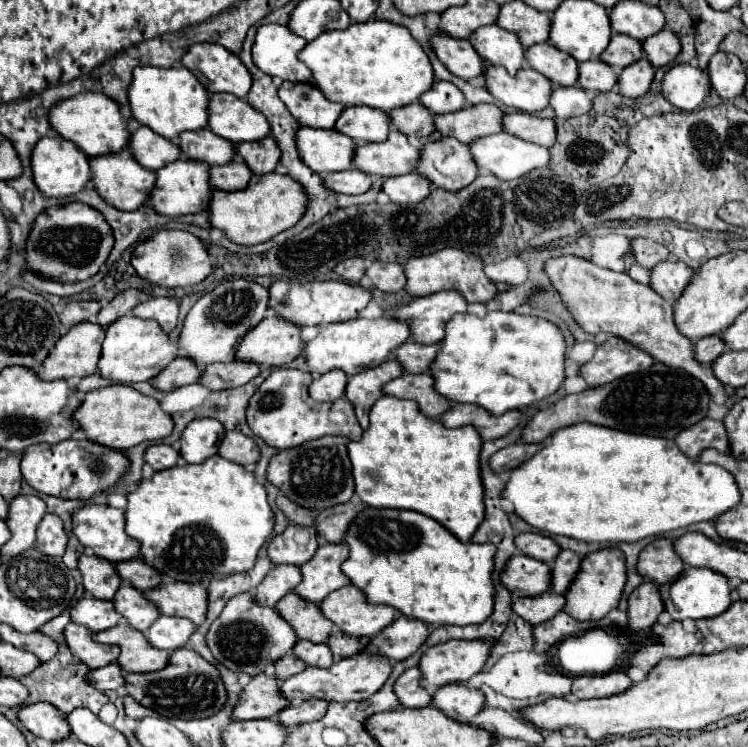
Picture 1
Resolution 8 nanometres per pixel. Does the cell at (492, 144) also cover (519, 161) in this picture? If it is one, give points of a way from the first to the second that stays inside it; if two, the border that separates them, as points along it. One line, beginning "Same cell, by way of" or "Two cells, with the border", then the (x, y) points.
Same cell, by way of (504, 150)

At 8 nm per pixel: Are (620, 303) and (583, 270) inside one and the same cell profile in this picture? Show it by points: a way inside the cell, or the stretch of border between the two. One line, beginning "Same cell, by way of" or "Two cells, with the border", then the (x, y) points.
Same cell, by way of (616, 303)

